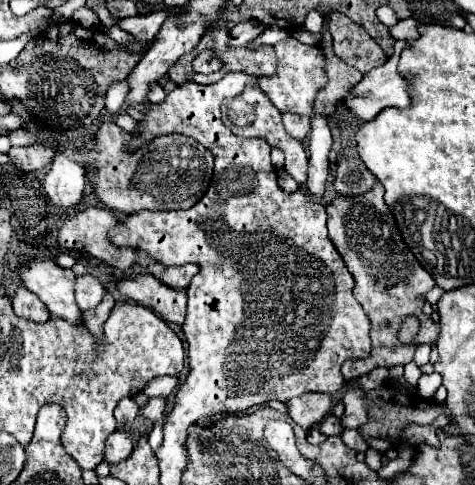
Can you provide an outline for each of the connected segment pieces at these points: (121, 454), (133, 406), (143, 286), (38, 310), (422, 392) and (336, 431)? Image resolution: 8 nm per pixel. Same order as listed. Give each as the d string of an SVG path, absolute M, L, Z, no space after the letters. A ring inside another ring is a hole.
M115 431L105 441L105 461L121 463L133 453L133 447L135 447L135 439L131 431Z
M125 397L125 399L121 399L119 403L117 403L117 407L115 407L115 419L117 419L117 423L121 423L121 425L127 425L127 423L133 423L133 419L137 417L137 413L139 413L139 405L135 403L135 399L131 397Z
M137 275L135 279L119 281L117 289L121 291L121 295L133 299L135 303L149 307L165 321L183 325L187 311L185 289L165 287L161 281L153 279L153 275Z
M19 287L13 295L13 311L19 315L19 317L25 317L25 319L33 319L37 323L43 323L45 319L49 319L49 311L45 307L45 303L35 295L35 293L29 293L27 287Z
M431 373L431 375L421 375L419 385L417 385L417 395L423 399L433 399L437 387L441 385L441 375Z
M327 415L323 421L321 421L321 425L319 425L319 429L329 437L329 435L341 435L343 433L343 423L341 423L341 419L339 417L333 417L333 415Z

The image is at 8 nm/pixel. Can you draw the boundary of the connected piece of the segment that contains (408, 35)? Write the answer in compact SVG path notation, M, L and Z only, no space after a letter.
M409 17L409 19L401 19L397 21L397 25L391 27L391 35L395 39L407 39L407 41L415 41L419 37L419 21Z

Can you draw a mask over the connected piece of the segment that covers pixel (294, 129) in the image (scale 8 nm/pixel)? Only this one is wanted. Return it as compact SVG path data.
M283 113L283 127L293 139L303 141L305 135L309 133L309 119L299 119L299 115Z

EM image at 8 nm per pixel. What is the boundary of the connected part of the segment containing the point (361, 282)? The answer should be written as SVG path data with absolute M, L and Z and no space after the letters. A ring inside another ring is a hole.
M379 181L371 187L371 191L363 195L341 195L335 193L333 201L327 205L327 229L329 239L343 257L347 269L351 271L355 279L353 297L361 303L365 309L369 321L371 321L371 339L373 339L373 351L367 359L353 359L345 361L341 371L345 379L357 379L373 371L375 367L395 367L395 365L407 365L413 361L415 349L423 343L435 345L439 327L433 323L429 315L423 313L425 295L431 291L437 283L433 277L421 267L421 263L415 259L415 255L405 245L401 231L397 227L397 221L389 209L389 205L383 201L383 187ZM405 315L417 315L421 321L421 331L417 339L409 345L397 345L395 331L397 323Z

